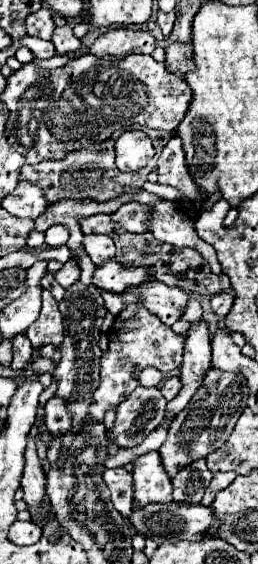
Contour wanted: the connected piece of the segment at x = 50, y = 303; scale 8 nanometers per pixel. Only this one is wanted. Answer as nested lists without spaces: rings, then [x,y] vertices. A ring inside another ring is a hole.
[[[46,289],[42,291],[40,317],[28,327],[26,335],[34,347],[42,347],[48,343],[54,347],[60,347],[62,343],[62,315],[58,311],[58,303]]]

